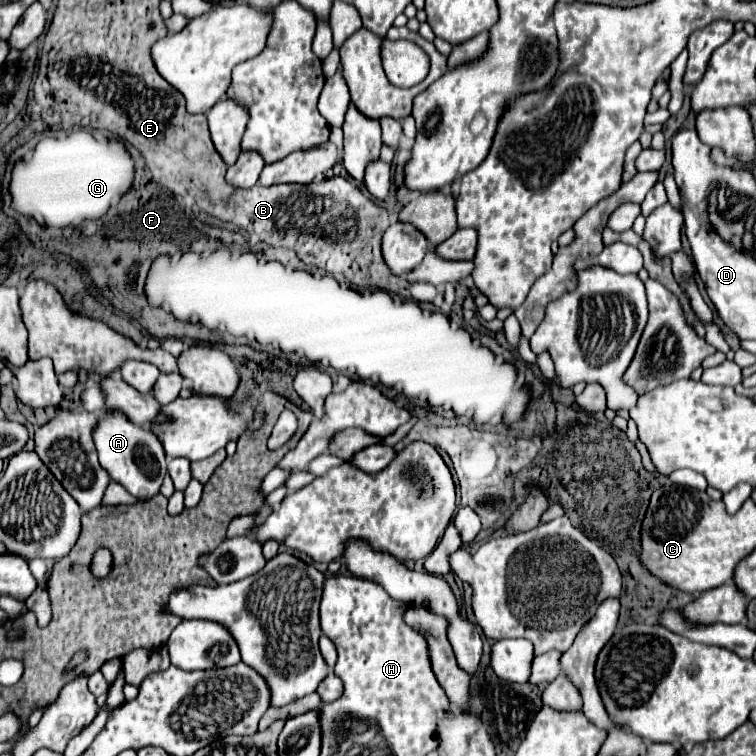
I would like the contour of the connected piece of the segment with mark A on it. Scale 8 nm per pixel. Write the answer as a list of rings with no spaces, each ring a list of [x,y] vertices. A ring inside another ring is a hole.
[[[102,413],[94,431],[94,443],[98,449],[100,465],[110,473],[110,477],[124,485],[124,489],[138,499],[152,499],[166,475],[164,449],[154,433],[132,425],[122,413]]]

